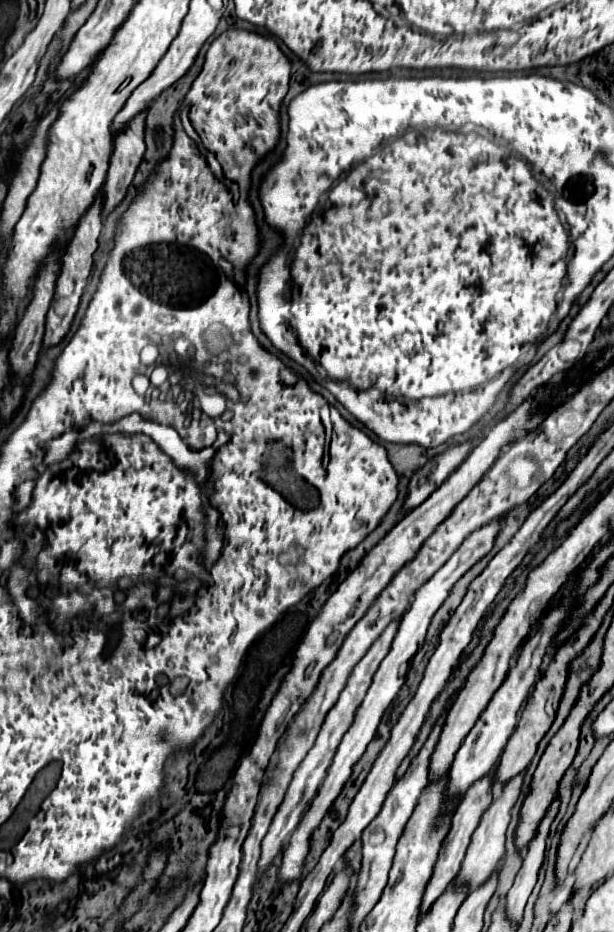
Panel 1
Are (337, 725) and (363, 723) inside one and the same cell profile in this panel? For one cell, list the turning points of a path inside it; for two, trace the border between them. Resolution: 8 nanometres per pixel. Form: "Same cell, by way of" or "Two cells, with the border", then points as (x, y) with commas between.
Two cells, with the border (325, 779), (338, 746), (344, 734), (352, 725), (356, 712), (372, 685), (374, 674), (378, 671)

